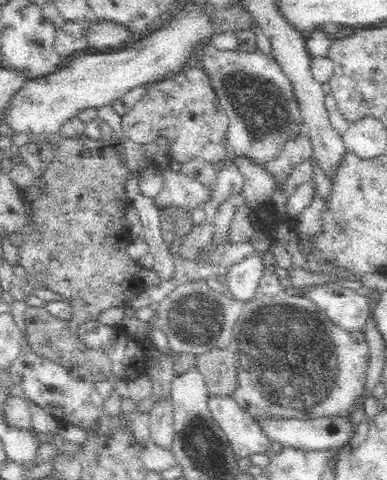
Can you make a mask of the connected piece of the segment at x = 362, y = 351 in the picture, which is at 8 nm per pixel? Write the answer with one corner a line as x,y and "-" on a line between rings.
269,270
261,278
255,295
249,301
243,302
241,315
232,325
232,336
229,341
230,346
236,352
238,371
236,386
231,393
232,398
261,422
265,422
268,418
307,419
348,413
351,409
355,409
356,406
361,404
361,397
365,394
365,387
367,387
367,369
369,369
370,353
364,328
348,330
335,324
327,315
316,309
316,306
306,296
303,294
289,294
285,288
286,283
281,272
279,270

